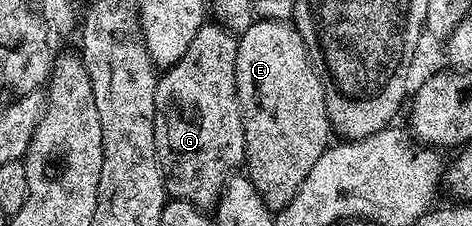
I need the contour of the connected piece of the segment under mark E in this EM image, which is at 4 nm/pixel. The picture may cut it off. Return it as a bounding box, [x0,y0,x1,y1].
[236,18,332,210]

